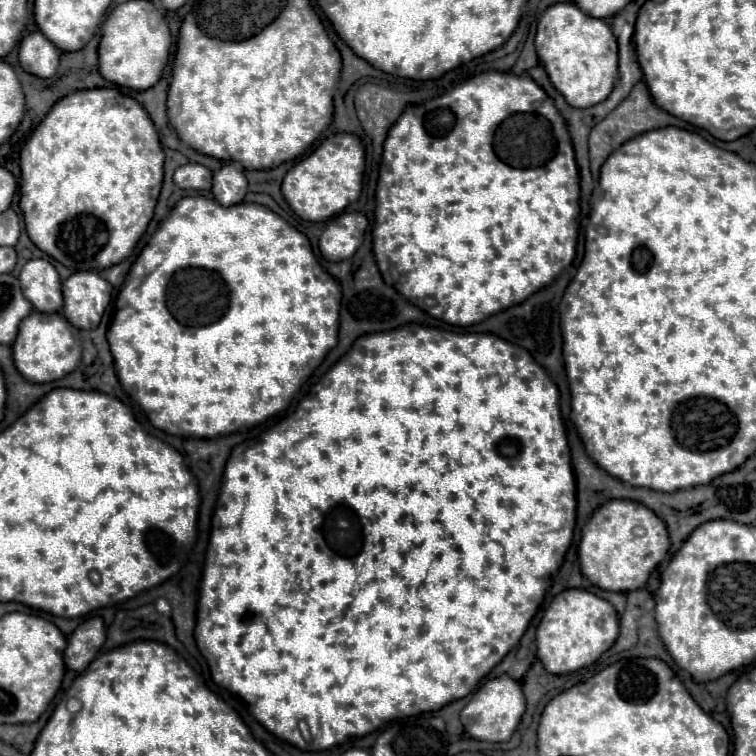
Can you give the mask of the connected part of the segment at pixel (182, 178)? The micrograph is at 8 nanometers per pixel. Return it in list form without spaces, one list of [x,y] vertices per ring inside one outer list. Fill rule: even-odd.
[[[185,164],[185,166],[179,166],[175,170],[175,176],[173,176],[173,182],[187,190],[187,188],[195,188],[195,190],[209,190],[211,188],[211,170],[201,166],[201,164]]]

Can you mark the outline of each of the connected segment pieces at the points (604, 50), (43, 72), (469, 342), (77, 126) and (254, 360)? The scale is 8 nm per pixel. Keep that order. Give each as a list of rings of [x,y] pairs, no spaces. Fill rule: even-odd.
[[[573,2],[553,4],[537,24],[535,48],[541,66],[569,106],[589,108],[611,94],[617,78],[617,40],[605,20],[587,16]]]
[[[33,32],[21,40],[18,60],[21,68],[39,78],[51,78],[59,66],[59,50],[41,34]]]
[[[405,324],[391,332],[379,332],[379,334],[365,334],[357,338],[353,348],[337,361],[336,364],[311,388],[311,390],[299,402],[293,414],[283,418],[257,442],[253,444],[239,444],[233,448],[229,460],[227,460],[223,484],[219,494],[217,508],[213,514],[209,548],[205,558],[205,572],[201,582],[201,598],[197,608],[197,628],[195,628],[195,640],[199,652],[205,656],[213,682],[221,688],[227,688],[229,692],[245,698],[249,704],[249,712],[253,718],[267,728],[273,736],[301,748],[301,750],[327,750],[335,744],[345,744],[347,738],[361,738],[365,734],[371,734],[381,729],[389,720],[395,718],[407,718],[423,712],[437,712],[443,706],[447,706],[453,700],[465,698],[481,678],[485,678],[503,658],[505,654],[519,644],[521,636],[525,634],[531,618],[535,616],[545,590],[551,584],[551,576],[559,570],[565,552],[573,538],[573,528],[576,519],[576,482],[571,468],[571,456],[569,456],[569,444],[565,438],[561,412],[559,412],[559,390],[553,384],[553,380],[547,376],[547,372],[527,354],[527,350],[519,350],[519,346],[511,346],[509,342],[503,342],[503,338],[493,334],[455,334],[449,330],[439,328],[425,328],[419,324]],[[305,720],[309,726],[311,740],[305,742],[305,738],[299,732],[299,722]]]
[[[93,88],[93,90],[79,90],[73,92],[65,98],[61,98],[51,110],[49,114],[43,118],[43,122],[33,130],[23,146],[19,156],[19,166],[21,170],[21,180],[19,183],[19,208],[21,210],[23,220],[25,220],[25,230],[31,238],[31,242],[43,250],[45,254],[49,254],[51,258],[55,258],[57,262],[61,262],[63,266],[71,268],[71,270],[91,270],[91,272],[101,272],[109,266],[119,264],[121,260],[125,260],[131,250],[135,248],[135,244],[139,242],[139,238],[143,236],[143,232],[147,230],[147,224],[153,218],[153,210],[161,192],[161,182],[164,177],[164,152],[159,140],[159,134],[155,132],[155,126],[149,118],[149,114],[145,112],[145,108],[135,102],[133,98],[121,94],[119,90],[113,88]]]
[[[203,196],[179,200],[159,232],[131,266],[107,332],[125,392],[147,412],[155,428],[175,436],[215,438],[285,410],[305,378],[337,344],[341,286],[319,266],[307,236],[265,206],[225,208]]]

